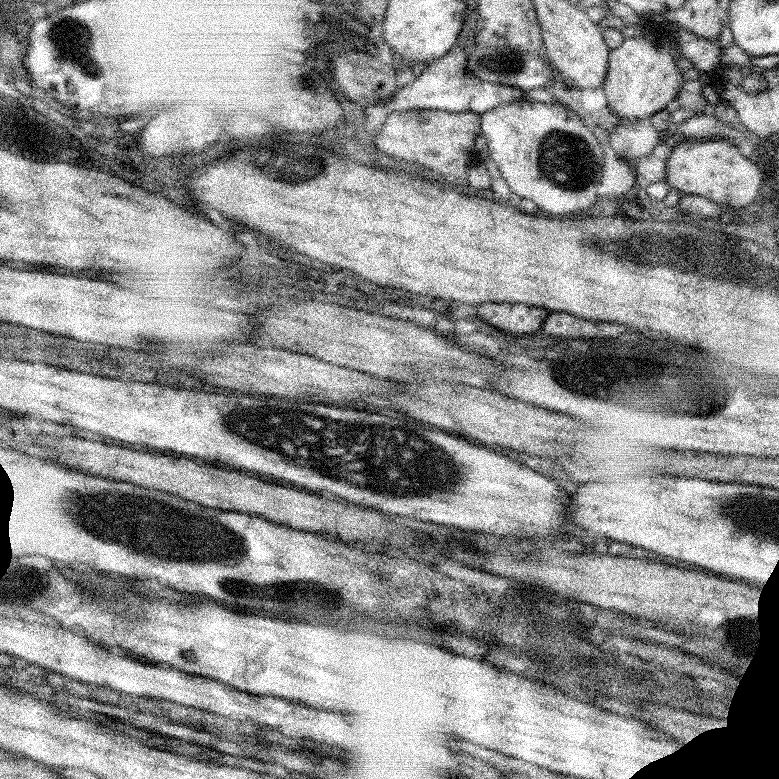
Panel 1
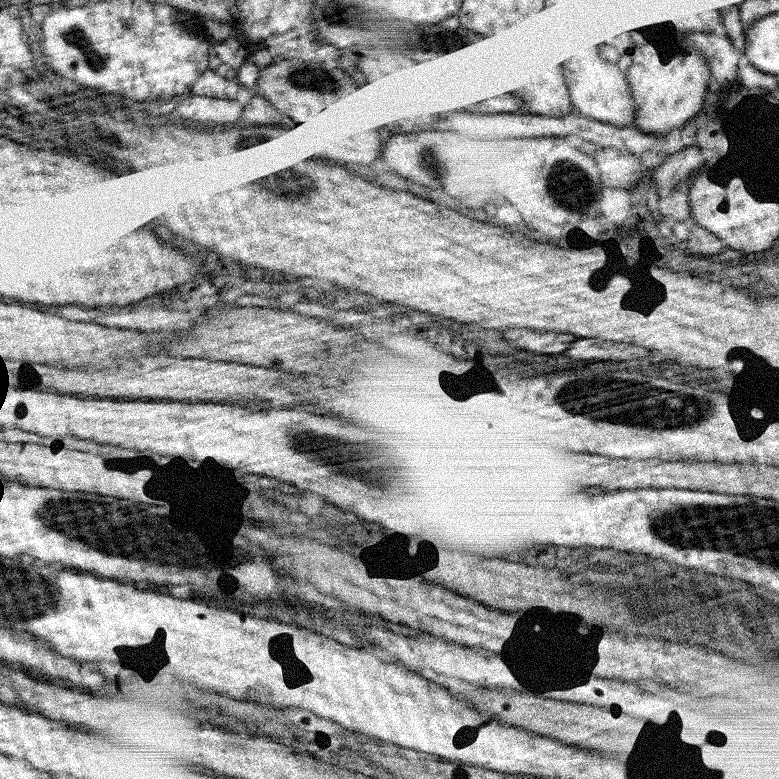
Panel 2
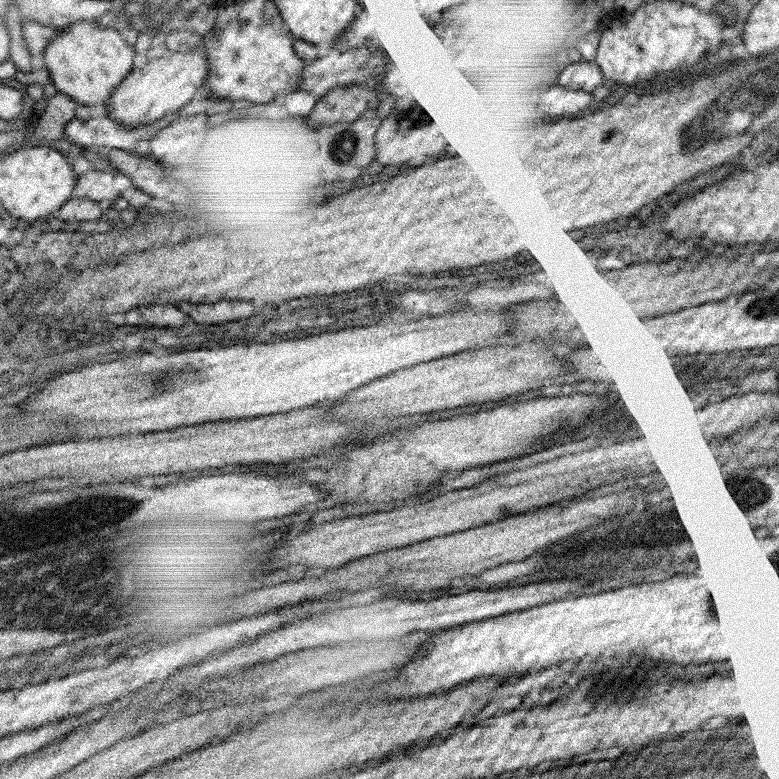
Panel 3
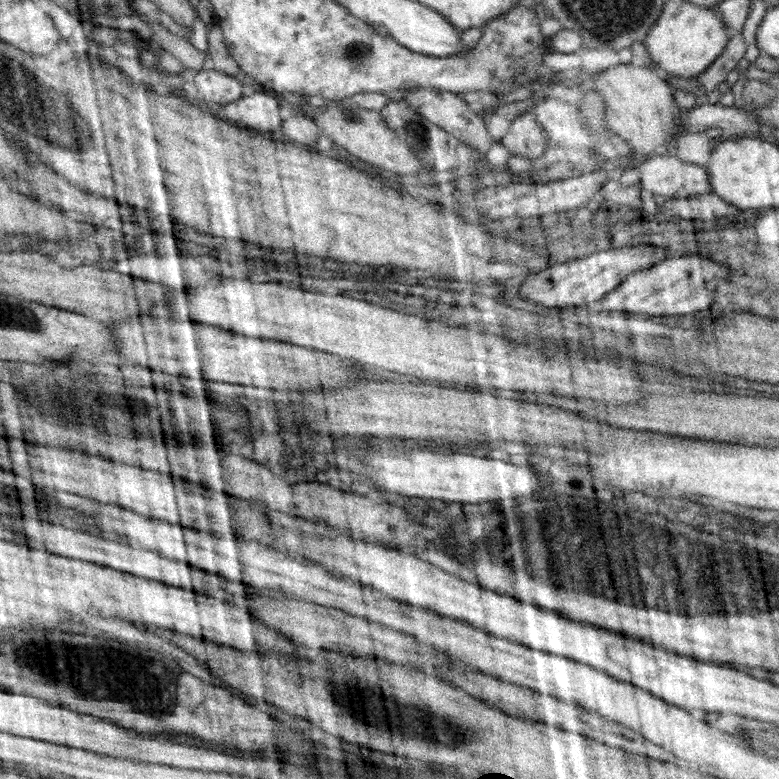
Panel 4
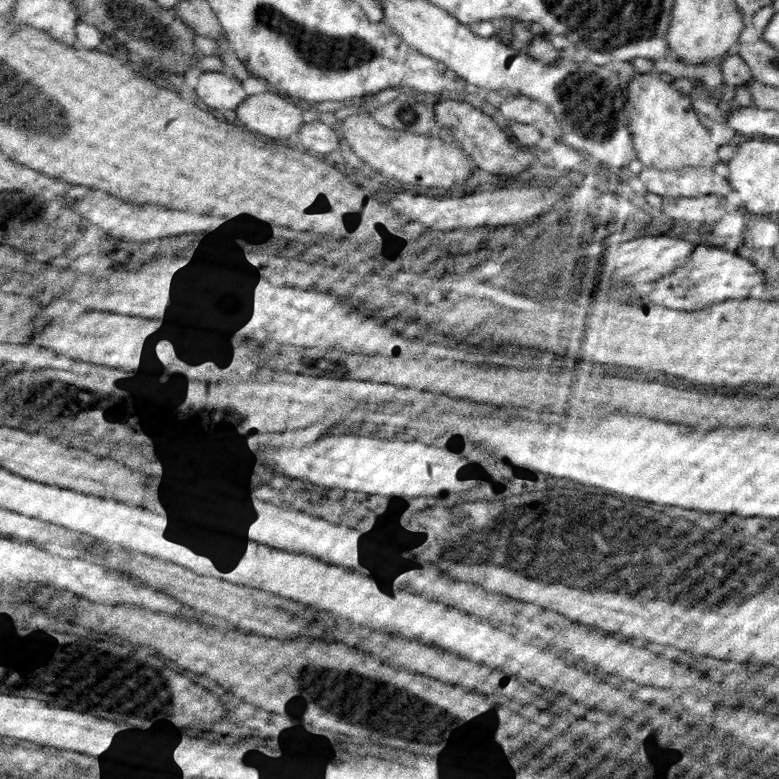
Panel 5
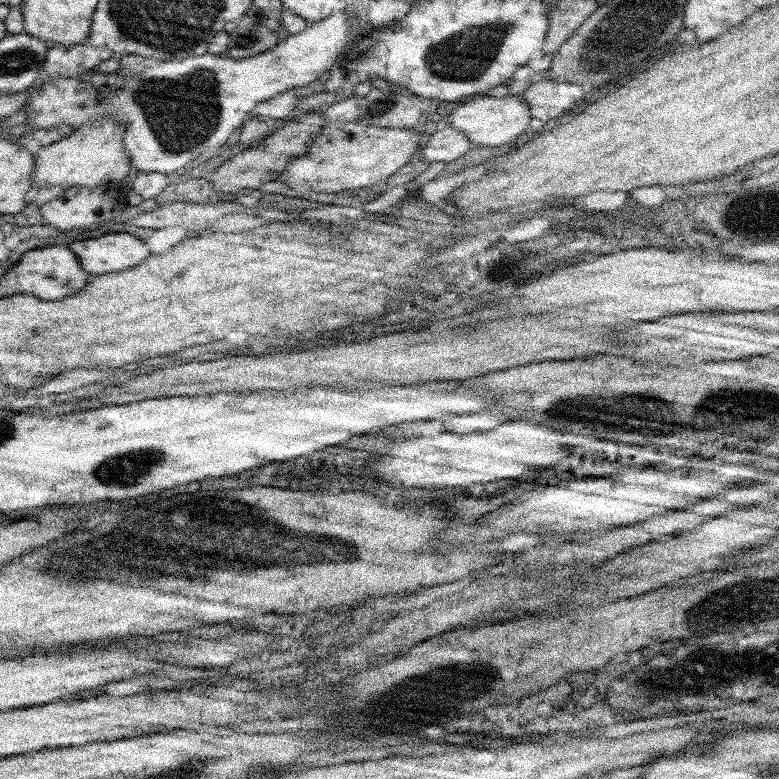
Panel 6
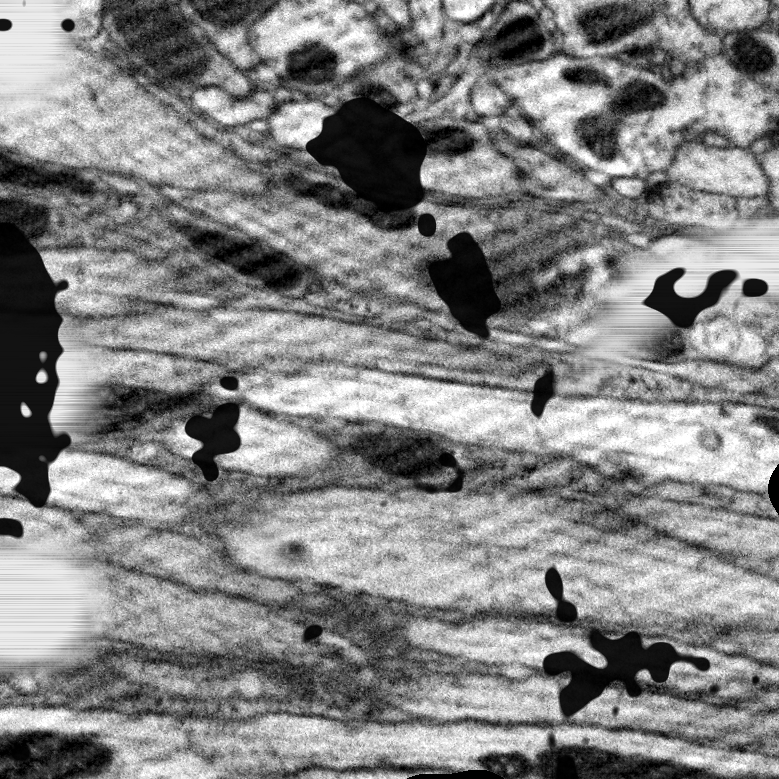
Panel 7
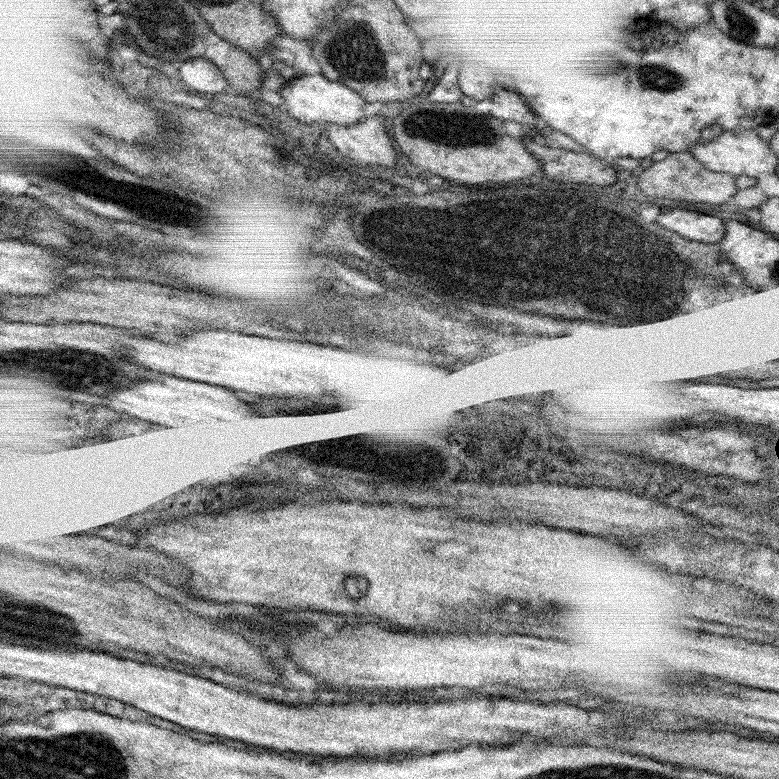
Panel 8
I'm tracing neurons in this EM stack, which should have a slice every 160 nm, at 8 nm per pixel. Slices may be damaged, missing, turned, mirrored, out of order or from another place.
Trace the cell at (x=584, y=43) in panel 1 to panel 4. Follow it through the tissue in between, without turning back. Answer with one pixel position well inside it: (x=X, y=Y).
(x=639, y=108)

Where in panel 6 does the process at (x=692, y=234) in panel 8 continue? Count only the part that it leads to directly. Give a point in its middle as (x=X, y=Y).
(x=117, y=252)

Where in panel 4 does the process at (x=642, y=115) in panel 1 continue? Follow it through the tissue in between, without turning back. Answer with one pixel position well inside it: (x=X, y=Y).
(x=686, y=39)

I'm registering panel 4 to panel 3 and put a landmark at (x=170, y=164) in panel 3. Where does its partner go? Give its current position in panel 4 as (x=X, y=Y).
(x=595, y=157)

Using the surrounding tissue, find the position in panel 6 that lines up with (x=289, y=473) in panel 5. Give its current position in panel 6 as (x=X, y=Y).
(x=489, y=473)

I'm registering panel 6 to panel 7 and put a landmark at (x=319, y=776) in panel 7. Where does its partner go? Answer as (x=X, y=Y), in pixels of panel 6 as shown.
(x=459, y=776)

